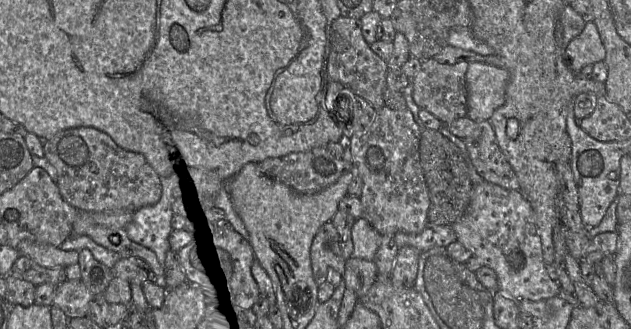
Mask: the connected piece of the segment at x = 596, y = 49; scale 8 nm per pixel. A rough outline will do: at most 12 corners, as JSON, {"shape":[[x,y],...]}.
{"shape":[[593,21],[565,48],[576,74],[603,61],[605,47]]}

